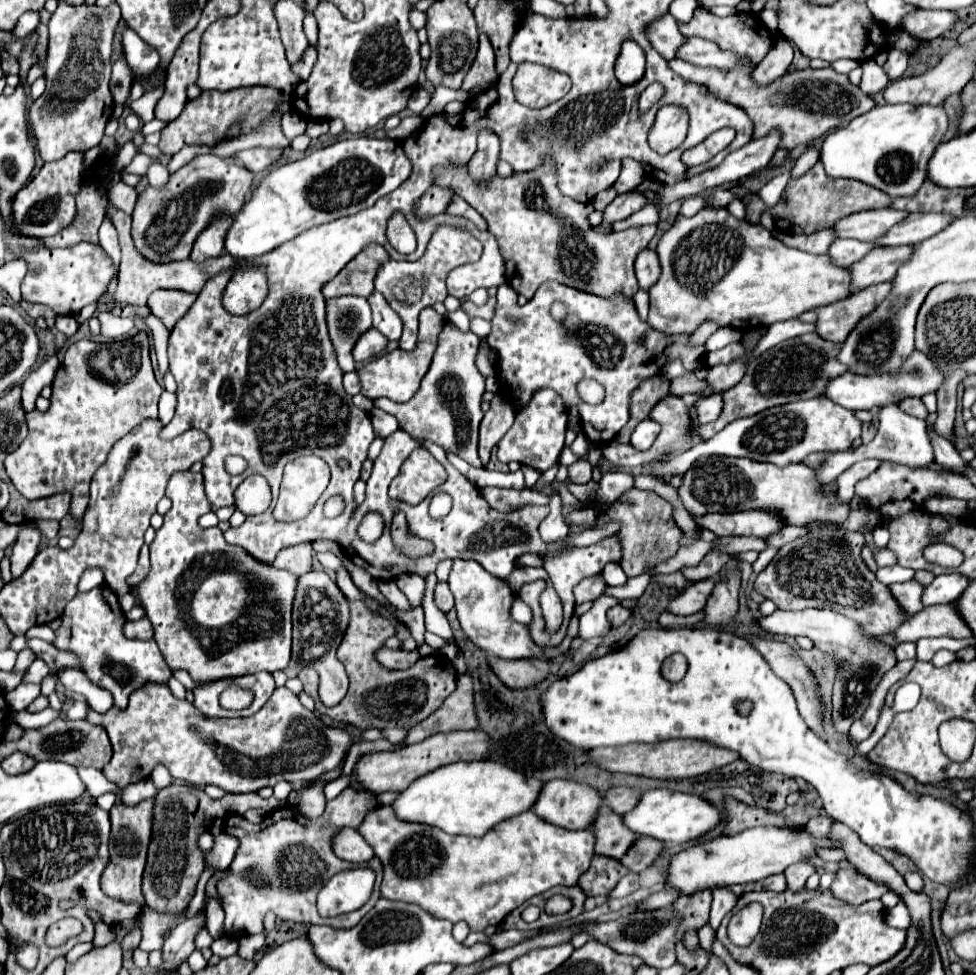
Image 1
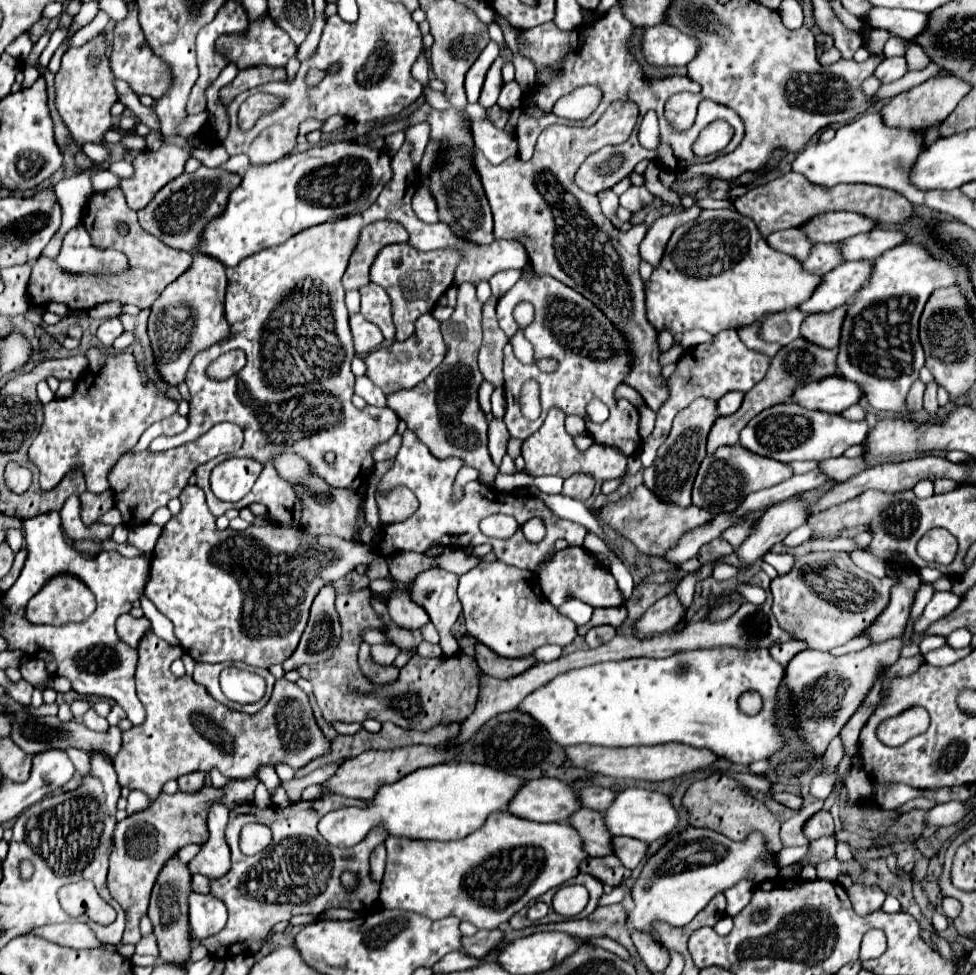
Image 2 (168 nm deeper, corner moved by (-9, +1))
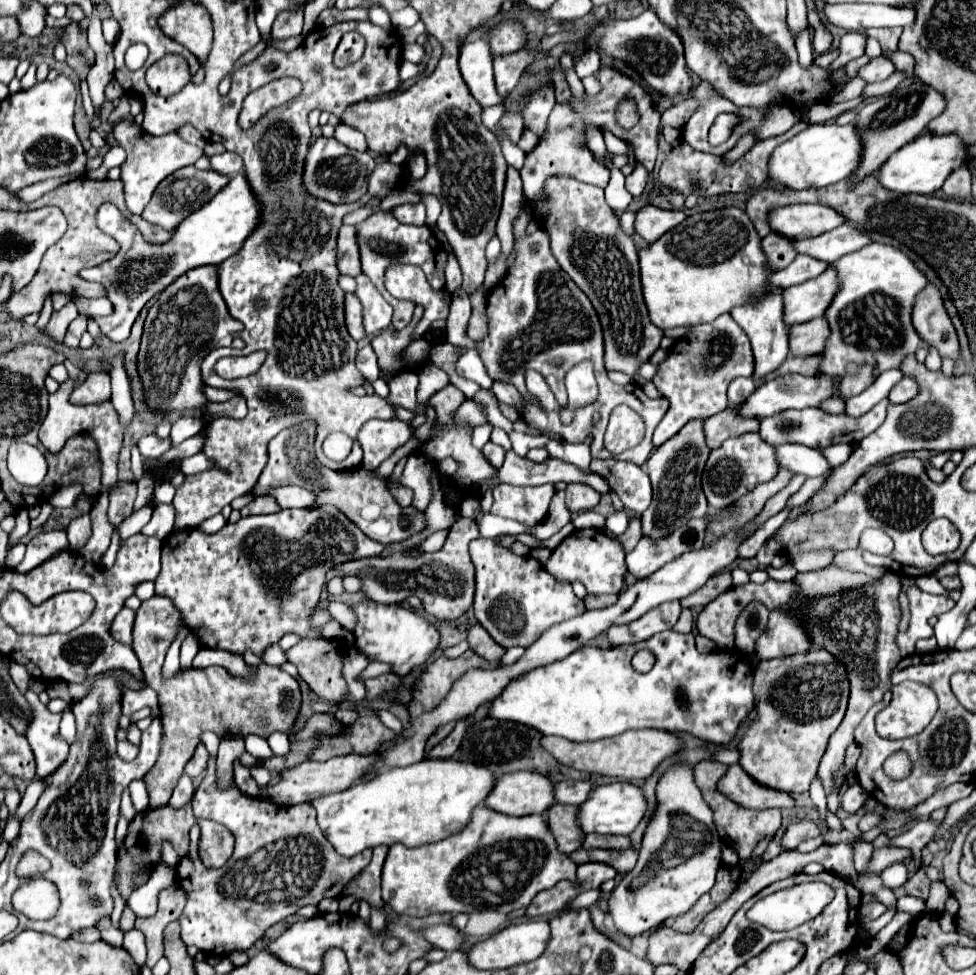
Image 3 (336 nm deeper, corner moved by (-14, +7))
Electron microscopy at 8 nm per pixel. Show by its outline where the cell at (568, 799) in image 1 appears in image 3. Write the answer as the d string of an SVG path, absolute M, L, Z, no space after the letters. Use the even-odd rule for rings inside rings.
M504 774L496 778L496 786L486 798L486 806L510 816L546 814L548 806L556 804L556 798L552 798L552 786L554 782L544 774Z

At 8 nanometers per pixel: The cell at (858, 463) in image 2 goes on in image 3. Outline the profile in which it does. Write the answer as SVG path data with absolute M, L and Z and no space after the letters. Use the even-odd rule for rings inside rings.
M782 444L776 448L776 456L778 456L782 468L804 474L808 478L816 478L816 476L822 476L828 470L832 470L830 462L818 450L812 450L808 446Z

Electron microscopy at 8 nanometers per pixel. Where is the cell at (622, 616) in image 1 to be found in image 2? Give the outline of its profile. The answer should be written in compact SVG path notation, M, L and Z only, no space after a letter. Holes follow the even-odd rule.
M617 606L617 608L595 608L593 616L587 624L577 626L577 634L585 636L589 628L593 626L601 626L601 624L609 624L609 626L621 626L623 620L627 618L627 608L625 606Z

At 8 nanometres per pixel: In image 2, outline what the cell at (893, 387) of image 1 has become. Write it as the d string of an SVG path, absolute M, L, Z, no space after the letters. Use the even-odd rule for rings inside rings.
M827 376L819 382L799 386L791 400L807 410L823 410L823 412L843 412L853 406L861 398L861 388L849 380L841 380L839 376Z

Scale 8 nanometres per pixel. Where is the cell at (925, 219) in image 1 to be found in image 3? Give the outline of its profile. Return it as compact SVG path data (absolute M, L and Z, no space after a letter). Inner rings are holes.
M842 224L836 230L820 234L816 238L794 240L794 248L800 254L808 254L812 258L818 258L830 264L836 262L836 258L842 258L844 254L852 254L868 244L872 244L872 238L860 232L852 224Z

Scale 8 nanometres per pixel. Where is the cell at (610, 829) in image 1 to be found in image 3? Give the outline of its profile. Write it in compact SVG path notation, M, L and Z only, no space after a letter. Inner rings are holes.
M554 804L548 810L548 824L556 836L560 852L572 854L574 850L584 848L584 832L576 822L576 814L578 806L568 806L568 804Z

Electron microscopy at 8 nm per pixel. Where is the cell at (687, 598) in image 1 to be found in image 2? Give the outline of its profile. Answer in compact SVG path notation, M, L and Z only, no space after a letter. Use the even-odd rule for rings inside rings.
M669 594L647 608L647 612L635 622L635 632L639 636L649 638L649 636L673 630L681 620L681 612L683 612L683 606L677 600L677 594Z

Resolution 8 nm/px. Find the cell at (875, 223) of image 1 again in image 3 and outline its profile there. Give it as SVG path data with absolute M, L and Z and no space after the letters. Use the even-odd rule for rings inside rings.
M794 204L770 212L770 228L786 238L812 238L848 222L840 212L822 204Z

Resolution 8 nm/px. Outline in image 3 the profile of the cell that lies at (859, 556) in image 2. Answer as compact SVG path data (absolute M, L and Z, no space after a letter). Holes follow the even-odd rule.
M846 550L846 552L840 552L840 554L836 554L834 562L840 564L840 566L844 566L844 568L848 568L848 570L852 570L852 572L864 572L864 574L876 576L876 578L880 578L880 576L884 576L884 574L888 572L886 568L866 564L866 562L862 560L862 552L860 552L860 550Z

